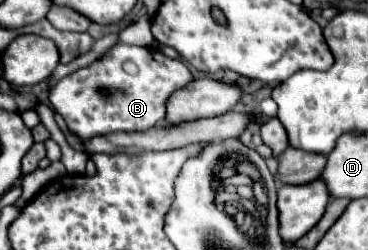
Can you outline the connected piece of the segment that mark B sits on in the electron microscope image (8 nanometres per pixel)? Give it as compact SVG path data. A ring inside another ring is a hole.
M115 44L93 64L61 78L49 90L49 102L81 140L111 132L141 132L165 118L169 96L191 80L193 74L181 60L171 60L155 48Z

